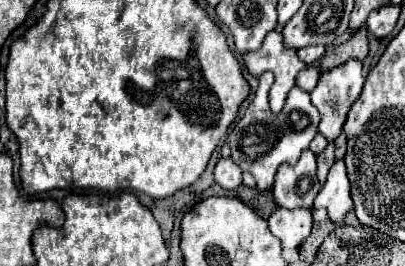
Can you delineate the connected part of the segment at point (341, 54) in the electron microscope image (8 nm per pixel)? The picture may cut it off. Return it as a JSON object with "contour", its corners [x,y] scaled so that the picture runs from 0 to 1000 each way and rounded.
{"contour":[[[889,105],[859,158],[844,158],[844,165],[805,188],[805,203],[790,226],[790,263],[815,263],[864,218],[899,226],[904,203],[909,203],[909,113]]]}

